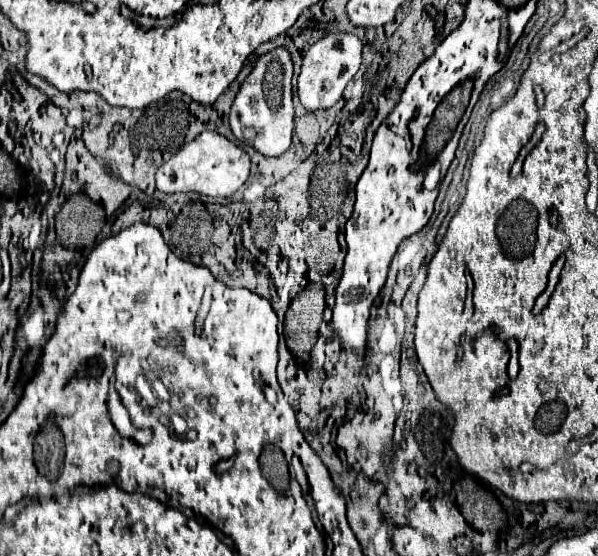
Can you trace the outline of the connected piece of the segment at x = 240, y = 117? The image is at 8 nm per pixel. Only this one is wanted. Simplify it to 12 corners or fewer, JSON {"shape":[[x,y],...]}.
{"shape":[[287,47],[255,61],[229,113],[233,135],[265,157],[291,145]]}

